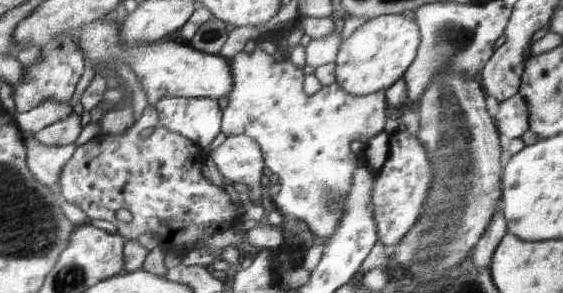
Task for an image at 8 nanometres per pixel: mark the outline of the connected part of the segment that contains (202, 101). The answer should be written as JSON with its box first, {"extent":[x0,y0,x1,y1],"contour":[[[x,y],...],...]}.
{"extent":[153,97,222,147],"contour":[[[162,97],[153,104],[166,129],[207,147],[221,132],[222,111],[210,97]]]}

